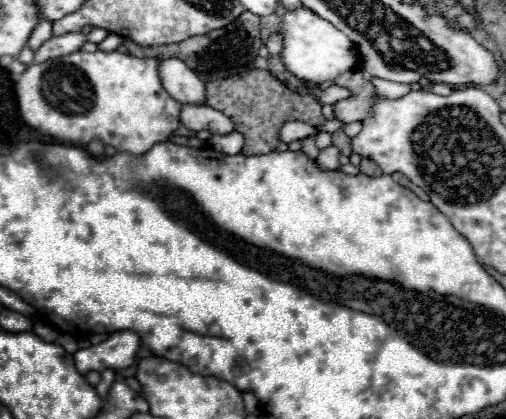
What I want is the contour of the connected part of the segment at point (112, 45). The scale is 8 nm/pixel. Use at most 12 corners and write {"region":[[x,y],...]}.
{"region":[[110,33],[98,45],[104,53],[112,53],[122,45],[122,37]]}

